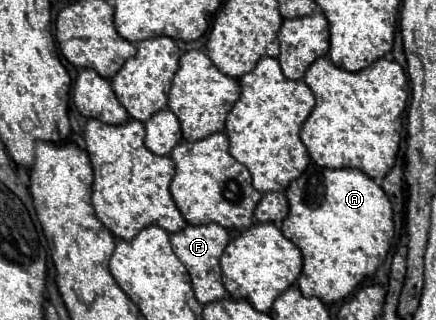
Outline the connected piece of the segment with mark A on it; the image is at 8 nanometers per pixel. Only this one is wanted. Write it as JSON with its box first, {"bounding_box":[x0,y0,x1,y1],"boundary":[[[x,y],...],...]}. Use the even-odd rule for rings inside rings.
{"bounding_box":[281,164,394,304],"boundary":[[[309,164],[307,170],[287,188],[287,198],[289,214],[281,224],[281,232],[291,242],[295,242],[303,254],[303,272],[297,280],[301,294],[307,298],[317,296],[325,304],[351,296],[359,284],[373,276],[375,270],[385,262],[394,242],[394,212],[387,194],[357,168],[329,170],[317,164]]]}

